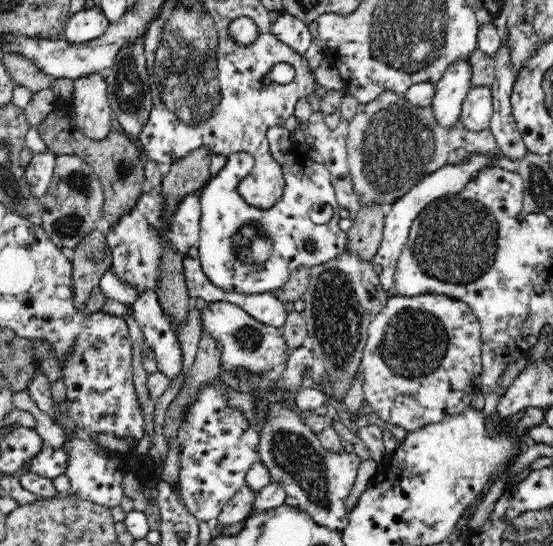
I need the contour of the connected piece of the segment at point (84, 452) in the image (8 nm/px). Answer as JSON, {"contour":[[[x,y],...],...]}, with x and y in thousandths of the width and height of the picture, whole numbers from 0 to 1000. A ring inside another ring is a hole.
{"contour":[[[71,681],[58,696],[51,712],[72,753],[87,758],[108,784],[116,786],[118,793],[123,793],[123,806],[112,813],[110,821],[121,837],[116,868],[127,881],[127,901],[152,916],[204,932],[208,927],[217,925],[221,912],[224,912],[224,890],[221,886],[228,868],[250,872],[255,886],[260,892],[268,892],[268,883],[275,883],[282,875],[282,857],[293,859],[293,853],[284,852],[277,841],[250,832],[246,815],[233,828],[224,828],[224,832],[221,828],[203,828],[188,821],[177,810],[179,795],[170,786],[145,782],[127,764],[127,734],[116,729],[110,736],[98,738],[87,711],[87,692]]]}

